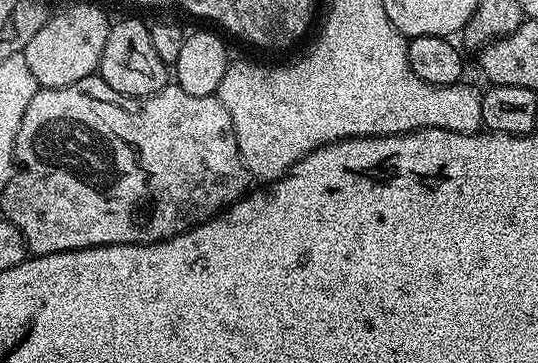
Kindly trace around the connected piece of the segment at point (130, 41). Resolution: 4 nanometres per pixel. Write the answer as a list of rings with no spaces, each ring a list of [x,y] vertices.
[[[122,18],[119,22],[117,19],[111,25],[97,68],[97,73],[106,81],[108,88],[116,88],[116,92],[124,96],[147,98],[167,86],[168,66],[162,62],[152,46],[150,29],[147,23],[142,23],[138,18]]]

